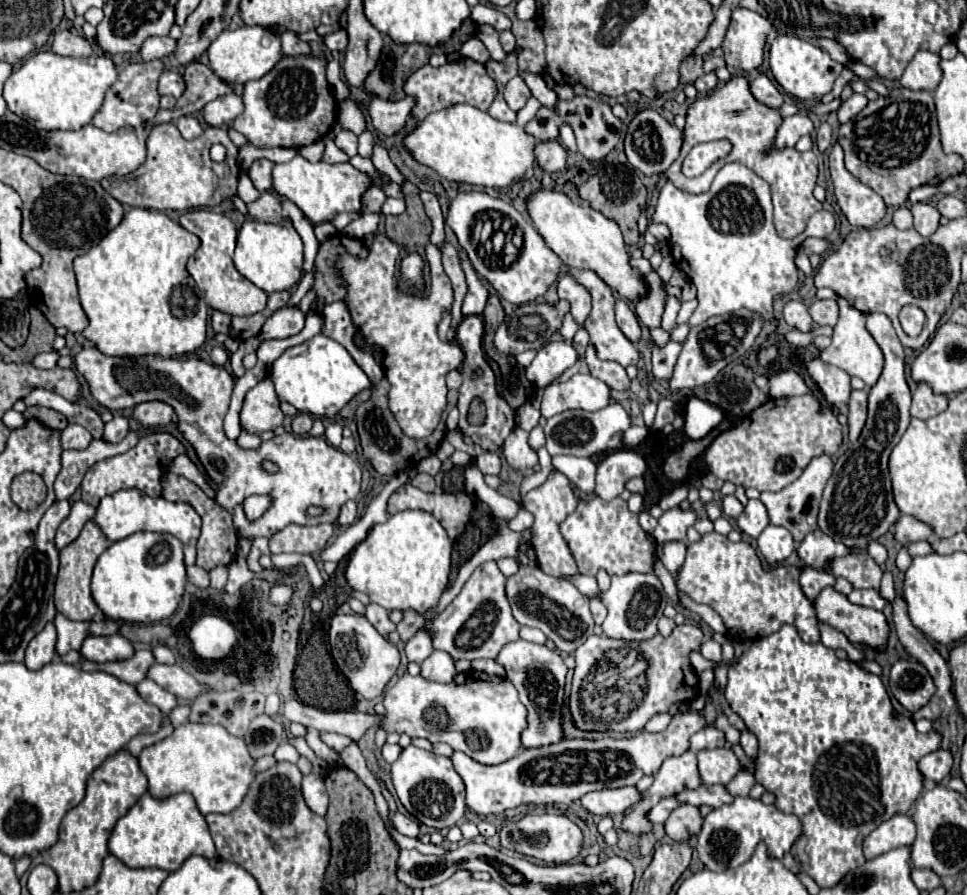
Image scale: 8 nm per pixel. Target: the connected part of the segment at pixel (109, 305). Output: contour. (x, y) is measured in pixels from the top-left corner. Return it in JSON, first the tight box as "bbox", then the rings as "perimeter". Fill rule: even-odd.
{"bbox":[74,207,208,357],"perimeter":[[[132,207],[122,223],[112,229],[96,247],[86,255],[74,259],[74,273],[78,279],[80,303],[90,319],[90,325],[82,335],[96,345],[104,355],[134,357],[134,355],[158,355],[158,357],[182,357],[194,353],[206,339],[208,305],[202,299],[200,289],[186,271],[186,261],[198,249],[200,239],[168,219],[160,211]]]}

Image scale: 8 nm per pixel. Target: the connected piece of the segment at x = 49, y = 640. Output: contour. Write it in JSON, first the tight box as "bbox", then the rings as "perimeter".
{"bbox":[24,623,56,669],"perimeter":[[[46,623],[46,627],[30,641],[24,665],[28,669],[42,669],[44,665],[52,663],[54,657],[56,657],[56,627],[54,623]]]}

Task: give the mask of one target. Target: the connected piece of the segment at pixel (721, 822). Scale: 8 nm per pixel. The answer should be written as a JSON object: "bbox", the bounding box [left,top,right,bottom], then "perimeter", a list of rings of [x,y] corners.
{"bbox":[698,797,802,871],"perimeter":[[[736,797],[732,805],[722,805],[704,817],[702,831],[698,835],[698,857],[710,871],[726,871],[736,869],[736,865],[744,865],[752,855],[760,841],[766,843],[768,855],[772,859],[782,859],[784,853],[790,851],[792,843],[800,837],[802,825],[796,815],[780,813],[774,805],[764,805],[762,801],[750,797]]]}

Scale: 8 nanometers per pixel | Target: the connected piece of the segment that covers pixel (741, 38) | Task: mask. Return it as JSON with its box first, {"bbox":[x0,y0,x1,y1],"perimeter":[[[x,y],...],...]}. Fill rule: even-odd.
{"bbox":[724,9,772,71],"perimeter":[[[736,9],[724,37],[724,59],[728,67],[754,71],[762,63],[764,43],[772,25],[760,13]]]}

